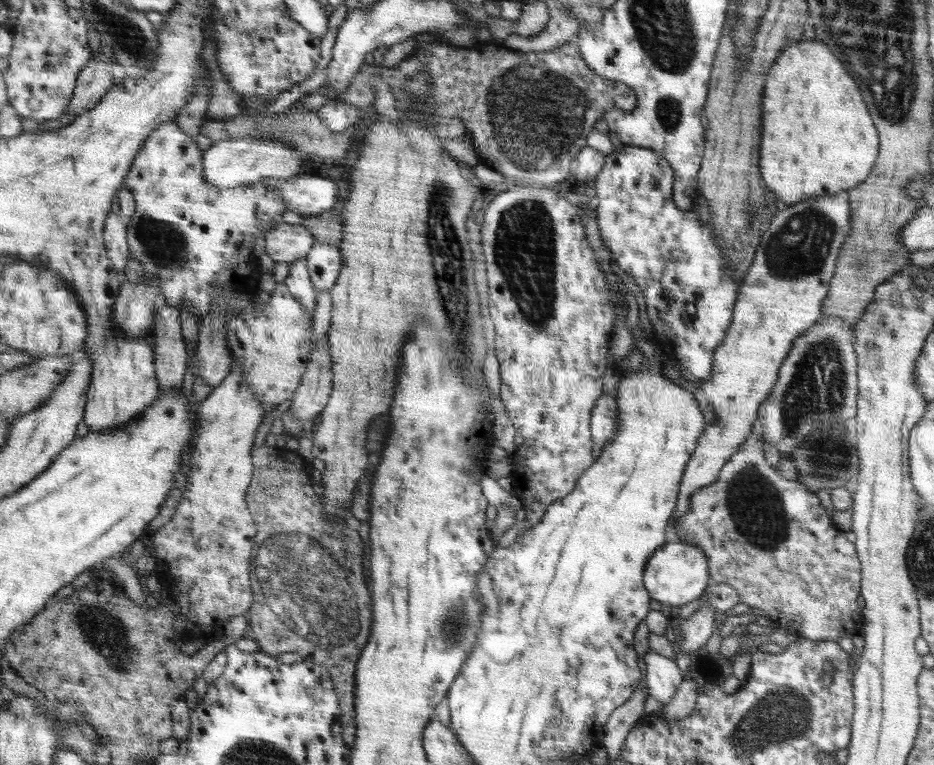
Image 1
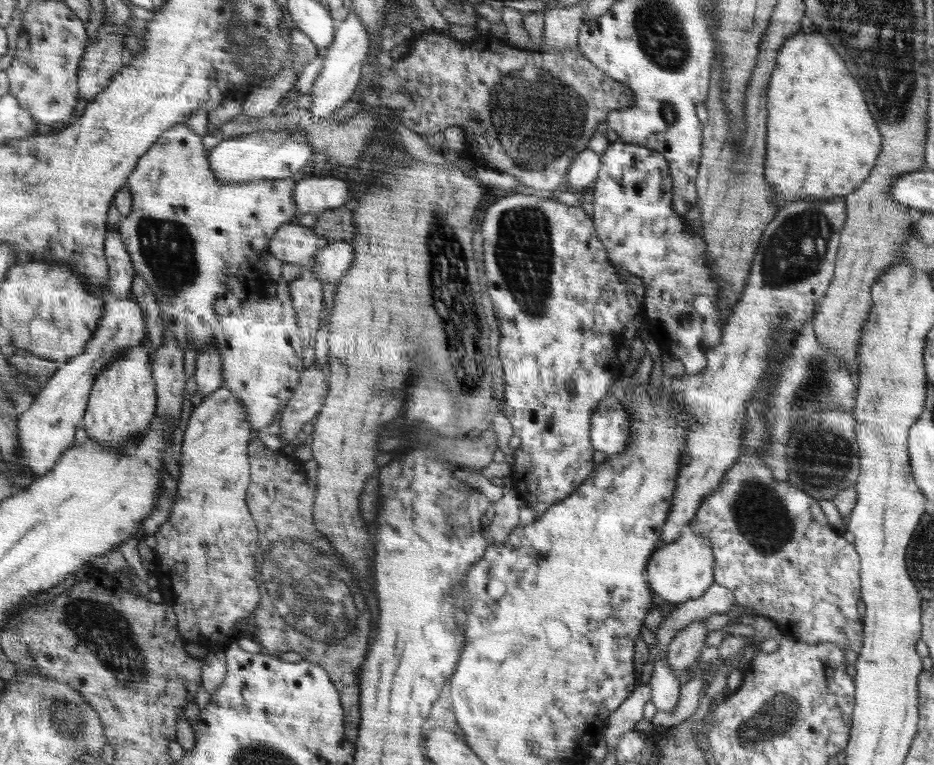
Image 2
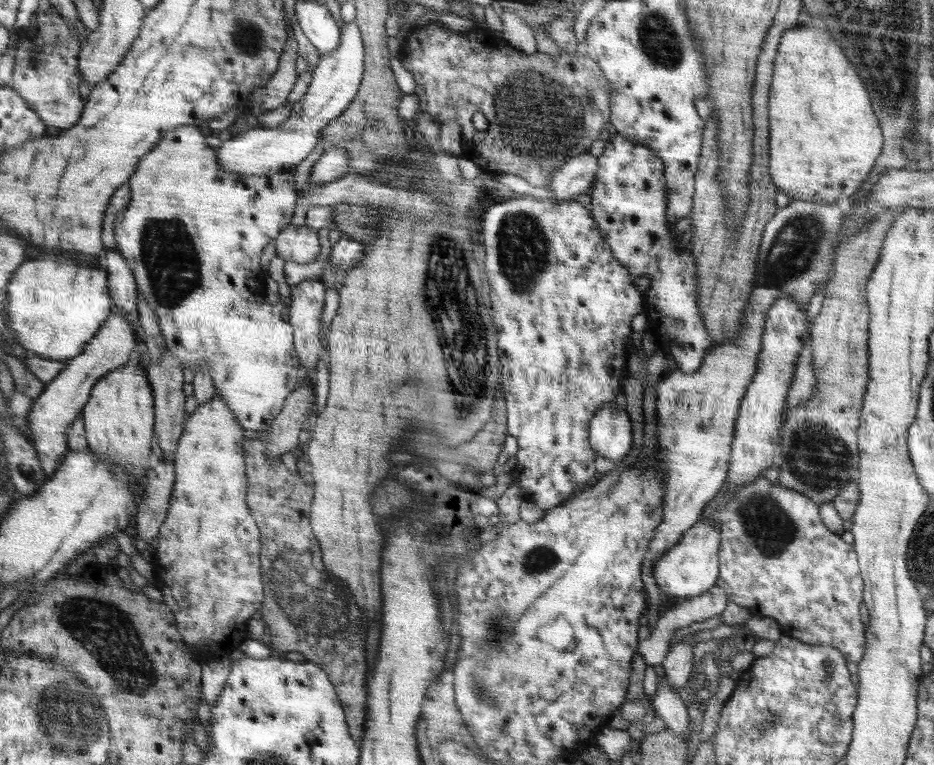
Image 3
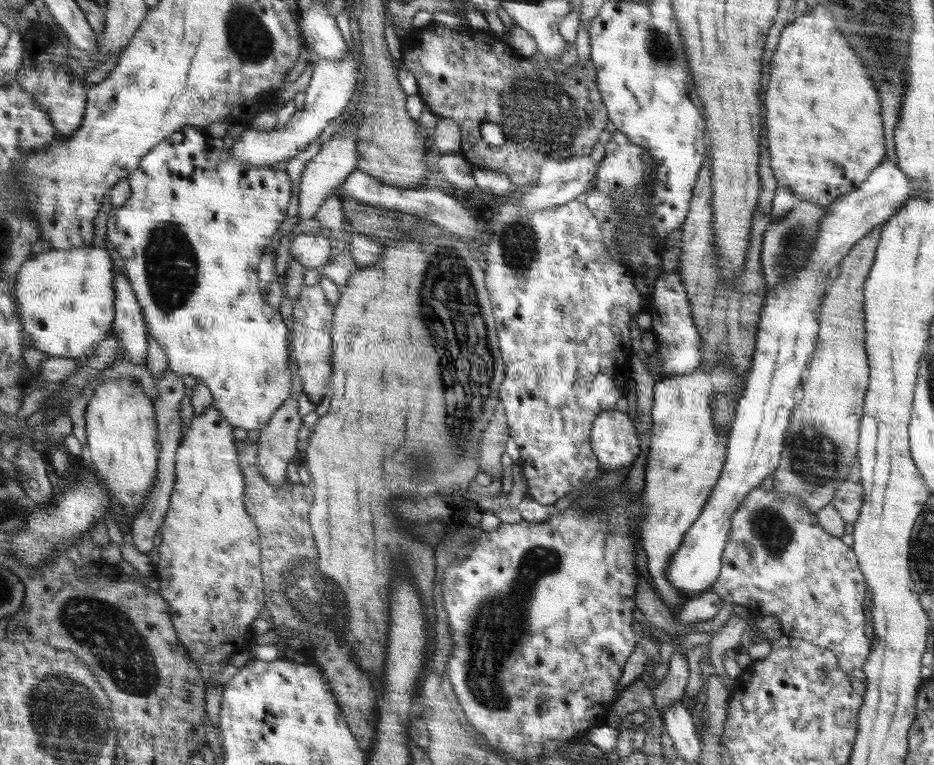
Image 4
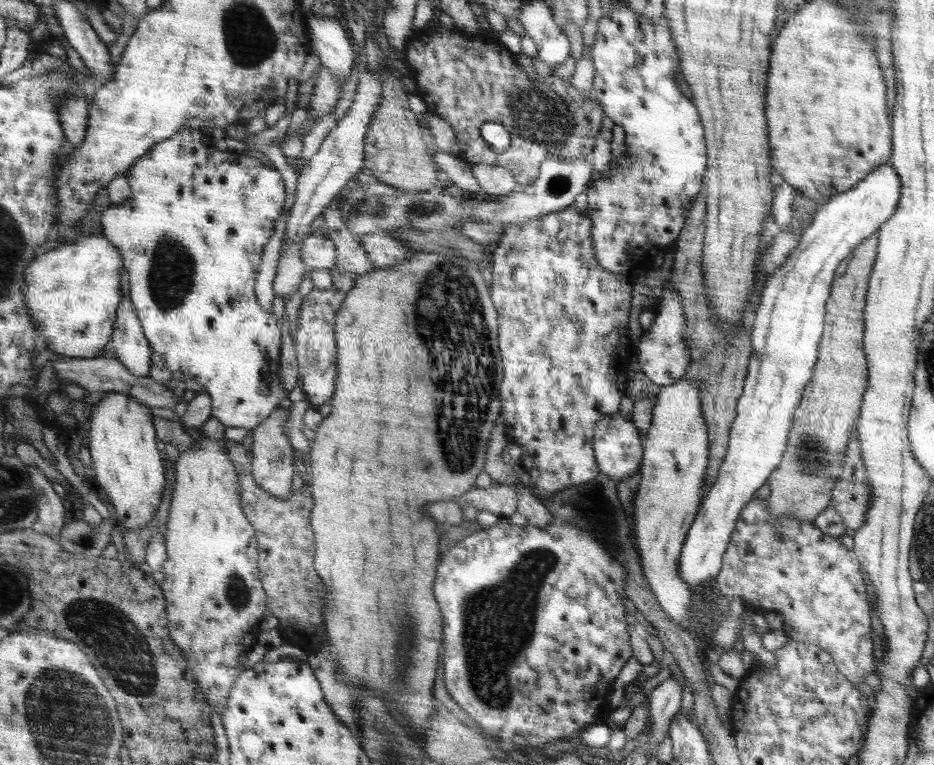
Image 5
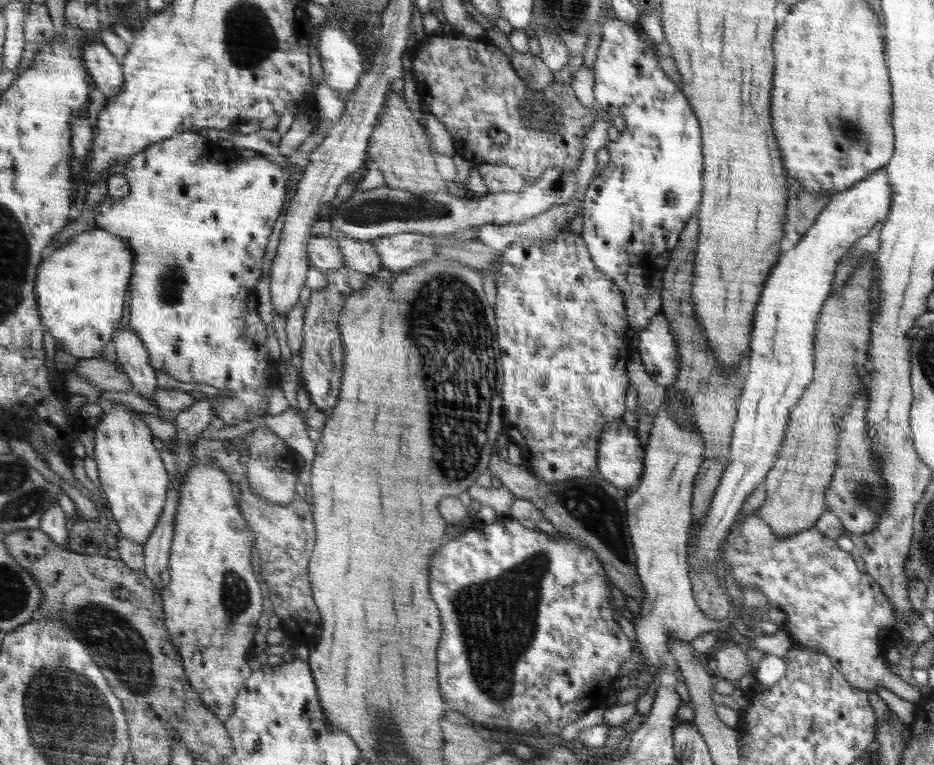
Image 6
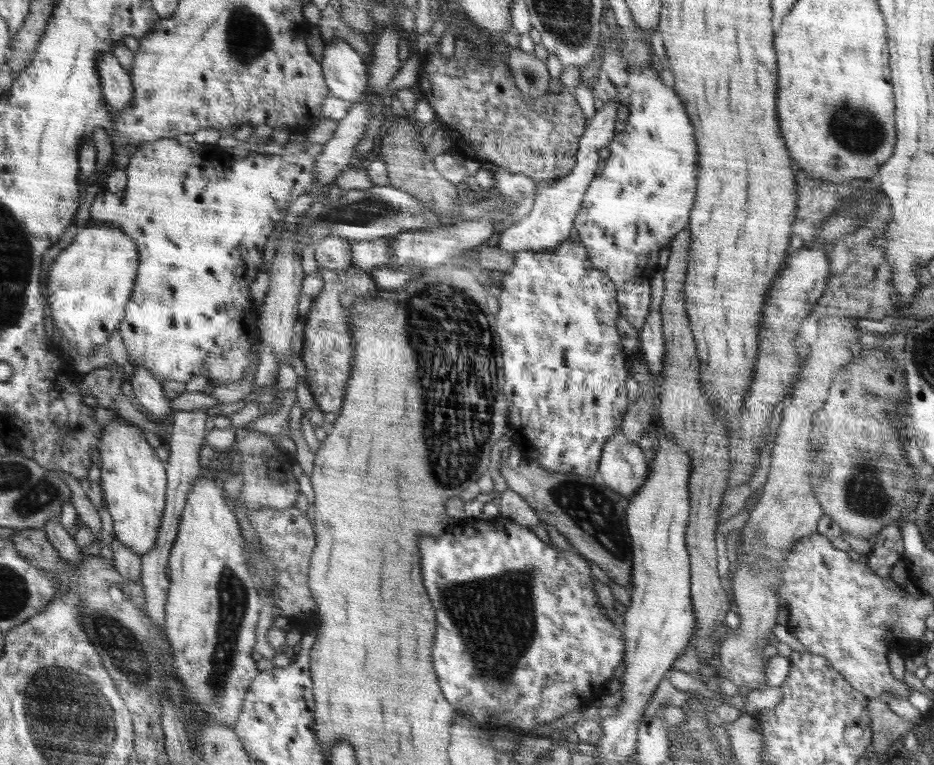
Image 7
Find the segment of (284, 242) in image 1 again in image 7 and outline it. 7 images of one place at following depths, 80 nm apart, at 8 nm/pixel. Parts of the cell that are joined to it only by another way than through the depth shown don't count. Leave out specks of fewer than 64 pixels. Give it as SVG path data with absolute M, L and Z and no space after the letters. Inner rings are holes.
M328 236L320 240L315 248L315 263L321 270L346 270L353 266L353 242L346 238Z

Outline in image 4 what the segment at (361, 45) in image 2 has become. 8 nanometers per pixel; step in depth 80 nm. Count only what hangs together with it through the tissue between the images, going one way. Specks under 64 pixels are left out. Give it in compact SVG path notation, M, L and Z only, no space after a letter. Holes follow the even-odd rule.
M347 50L339 61L331 61L318 58L313 66L311 80L305 96L304 108L292 115L292 118L284 126L275 127L271 131L246 129L238 138L234 139L229 146L230 156L245 162L248 167L258 169L275 167L278 162L290 161L302 150L306 150L311 142L316 142L322 130L328 126L332 118L338 118L344 108L350 102L352 94L358 82L358 65L361 55L358 52Z

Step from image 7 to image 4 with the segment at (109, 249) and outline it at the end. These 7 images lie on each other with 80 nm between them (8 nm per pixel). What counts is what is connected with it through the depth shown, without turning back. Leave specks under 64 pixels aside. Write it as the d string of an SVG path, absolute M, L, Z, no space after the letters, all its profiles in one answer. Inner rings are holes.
M95 243L90 247L72 250L52 249L38 254L22 267L18 275L17 299L22 312L22 322L29 334L32 346L52 357L80 358L94 354L99 342L112 332L112 320L116 318L116 274L112 272L112 258L105 244Z

